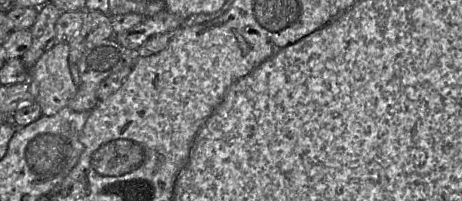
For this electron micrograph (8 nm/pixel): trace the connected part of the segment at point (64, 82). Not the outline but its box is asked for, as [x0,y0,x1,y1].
[29,43,78,116]

